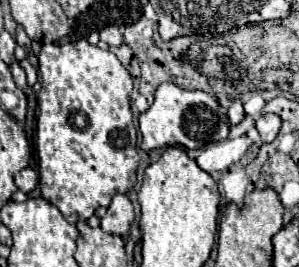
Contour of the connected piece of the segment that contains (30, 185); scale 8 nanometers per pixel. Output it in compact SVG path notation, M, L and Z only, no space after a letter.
M24 168L20 170L20 174L16 174L16 186L18 190L34 190L34 186L38 184L38 176L32 168Z

